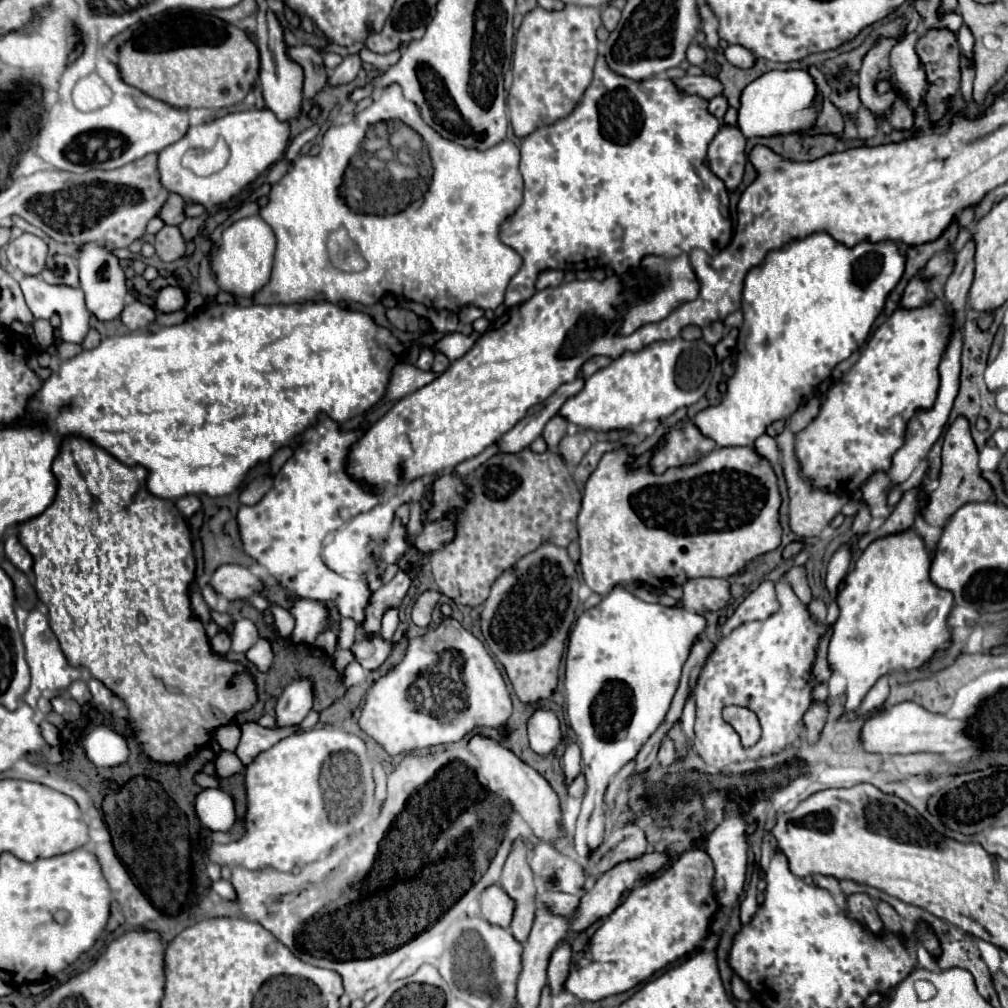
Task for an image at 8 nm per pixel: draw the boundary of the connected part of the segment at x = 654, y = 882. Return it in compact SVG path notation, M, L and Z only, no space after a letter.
M701 849L687 851L661 875L635 887L605 919L587 947L571 961L565 991L581 1001L599 1001L633 989L667 963L691 953L709 931L717 901L713 895L713 863Z

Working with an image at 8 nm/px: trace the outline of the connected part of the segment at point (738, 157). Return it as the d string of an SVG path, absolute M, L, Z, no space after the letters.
M723 123L719 133L709 143L707 163L711 171L723 179L729 191L733 191L741 183L745 161L745 137L741 135L741 129L737 125Z

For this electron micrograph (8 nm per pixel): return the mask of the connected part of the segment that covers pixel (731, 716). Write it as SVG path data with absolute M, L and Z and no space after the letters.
M725 707L723 719L739 733L741 743L745 747L755 745L761 739L761 725L753 711L749 711L745 707Z

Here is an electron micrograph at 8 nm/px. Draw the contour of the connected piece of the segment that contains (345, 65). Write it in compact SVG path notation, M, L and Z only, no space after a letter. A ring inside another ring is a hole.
M349 55L349 57L345 57L339 67L335 67L333 71L329 71L327 87L339 87L339 85L351 83L351 81L357 77L359 69L361 69L361 59L359 59L359 55Z

